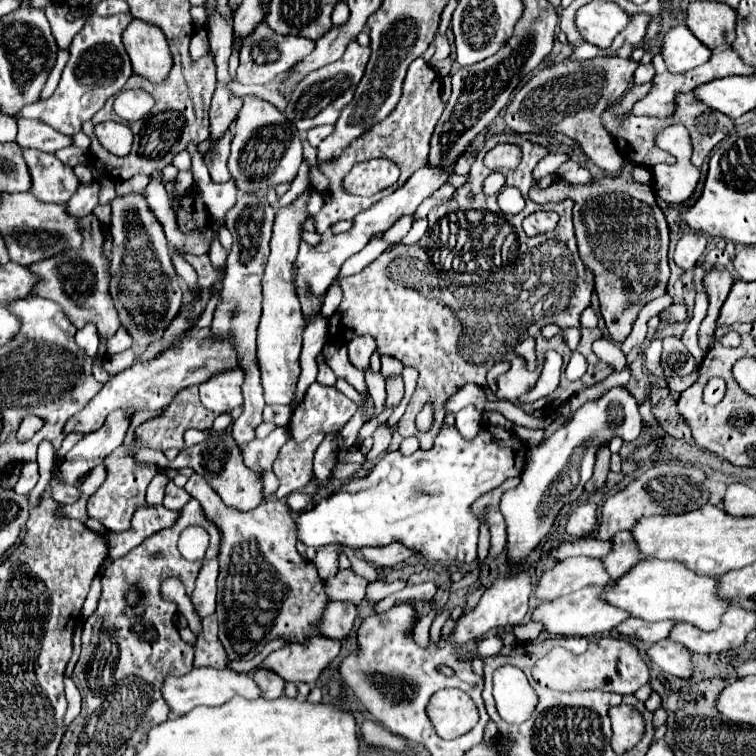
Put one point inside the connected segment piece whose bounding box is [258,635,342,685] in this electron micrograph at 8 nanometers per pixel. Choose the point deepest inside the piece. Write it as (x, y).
(304, 661)

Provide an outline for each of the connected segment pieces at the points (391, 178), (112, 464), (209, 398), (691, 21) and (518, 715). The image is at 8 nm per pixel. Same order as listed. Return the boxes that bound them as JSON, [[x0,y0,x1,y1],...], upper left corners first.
[[344,159,400,196],[88,435,158,533],[200,371,242,413],[686,1,736,49],[494,665,536,723]]

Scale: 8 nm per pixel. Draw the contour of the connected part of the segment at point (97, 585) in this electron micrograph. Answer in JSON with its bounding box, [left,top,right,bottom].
[81,580,101,621]

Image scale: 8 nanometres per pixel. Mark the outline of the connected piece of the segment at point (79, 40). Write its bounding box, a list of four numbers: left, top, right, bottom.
[18,13,132,135]

